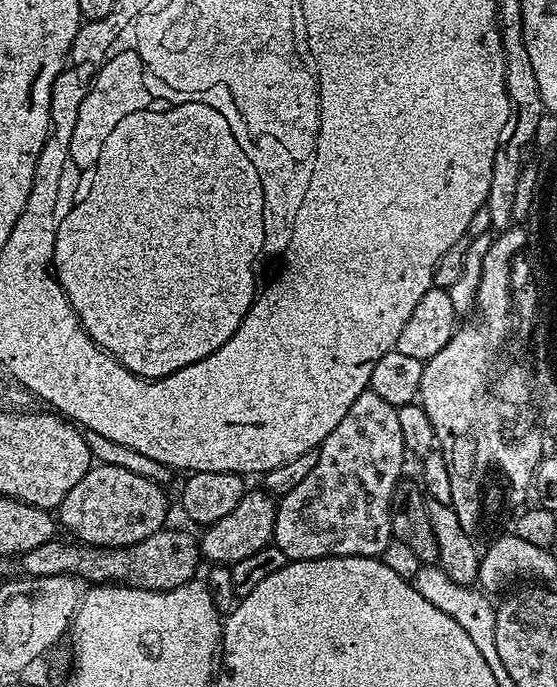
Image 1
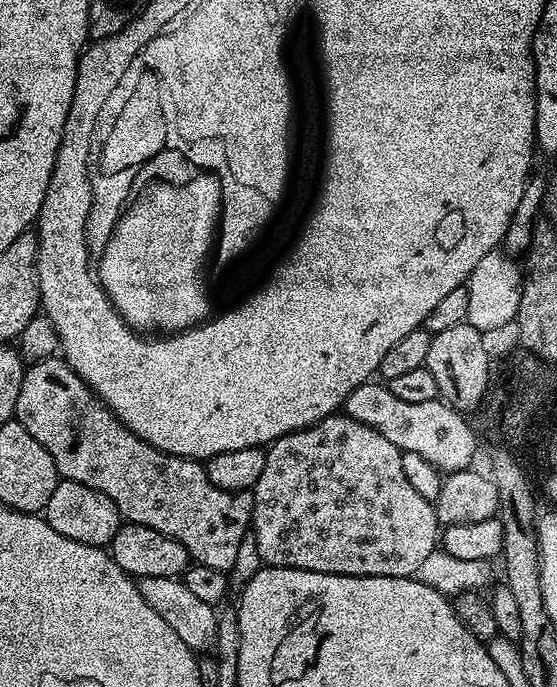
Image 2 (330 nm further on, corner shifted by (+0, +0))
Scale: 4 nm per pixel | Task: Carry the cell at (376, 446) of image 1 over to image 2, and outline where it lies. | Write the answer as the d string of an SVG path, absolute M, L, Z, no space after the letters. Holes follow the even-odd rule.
M333 414L309 428L300 428L297 432L286 434L278 438L266 448L266 467L262 469L262 478L258 478L252 492L252 523L251 533L257 536L258 554L265 565L274 568L301 568L311 572L333 572L343 576L407 576L415 577L418 566L422 561L437 551L438 548L438 523L433 501L422 498L402 471L402 452L399 448L384 438L378 430L356 421L354 417L345 414Z

